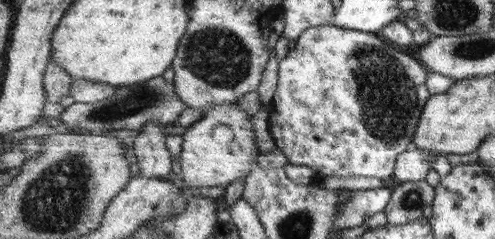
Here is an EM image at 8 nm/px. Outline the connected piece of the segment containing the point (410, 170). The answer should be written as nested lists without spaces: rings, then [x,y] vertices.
[[[417,147],[403,152],[398,156],[395,177],[401,183],[426,180],[427,175],[433,170],[431,167],[431,158],[437,154],[437,152],[429,152]]]

